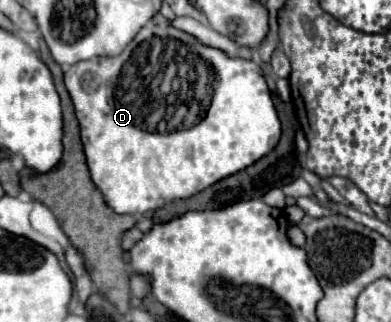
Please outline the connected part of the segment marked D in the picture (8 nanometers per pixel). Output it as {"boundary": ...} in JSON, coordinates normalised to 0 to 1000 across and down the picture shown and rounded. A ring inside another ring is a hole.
{"boundary":[[[379,71],[373,84],[358,90],[358,102],[338,121],[338,134],[302,177],[240,177],[240,183],[205,189],[205,196],[174,208],[164,227],[164,258],[169,258],[169,276],[184,301],[184,320],[194,332],[194,363],[199,363],[205,413],[210,413],[210,450],[215,450],[215,475],[225,494],[235,562],[266,599],[271,630],[297,661],[363,668],[373,655],[409,649],[414,637],[425,637],[445,618],[491,612],[496,599],[522,593],[527,581],[547,575],[552,562],[563,562],[583,543],[598,543],[598,537],[629,525],[634,512],[655,506],[660,494],[685,481],[716,432],[716,376],[711,376],[711,357],[706,357],[706,339],[701,339],[701,320],[691,301],[691,276],[680,264],[680,245],[675,245],[670,208],[650,189],[634,189],[634,183],[578,177],[563,152],[527,146],[527,140],[506,134],[491,109],[476,109],[471,96],[460,96],[440,78],[404,84],[394,71]]]}

